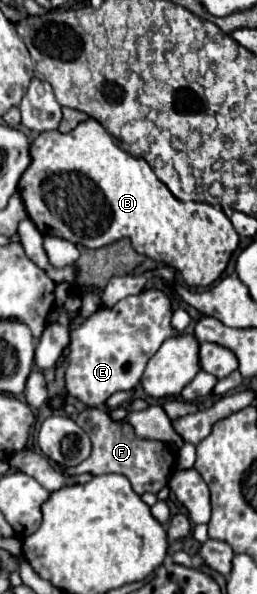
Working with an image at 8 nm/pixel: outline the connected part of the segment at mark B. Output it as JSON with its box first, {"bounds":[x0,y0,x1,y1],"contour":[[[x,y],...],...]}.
{"bounds":[18,119,240,287],"contour":[[[94,119],[66,135],[40,133],[30,145],[30,157],[32,163],[22,173],[18,191],[42,235],[56,235],[90,249],[128,237],[138,253],[174,267],[190,287],[214,283],[240,243],[222,209],[210,203],[178,201],[144,159],[120,149]]]}

